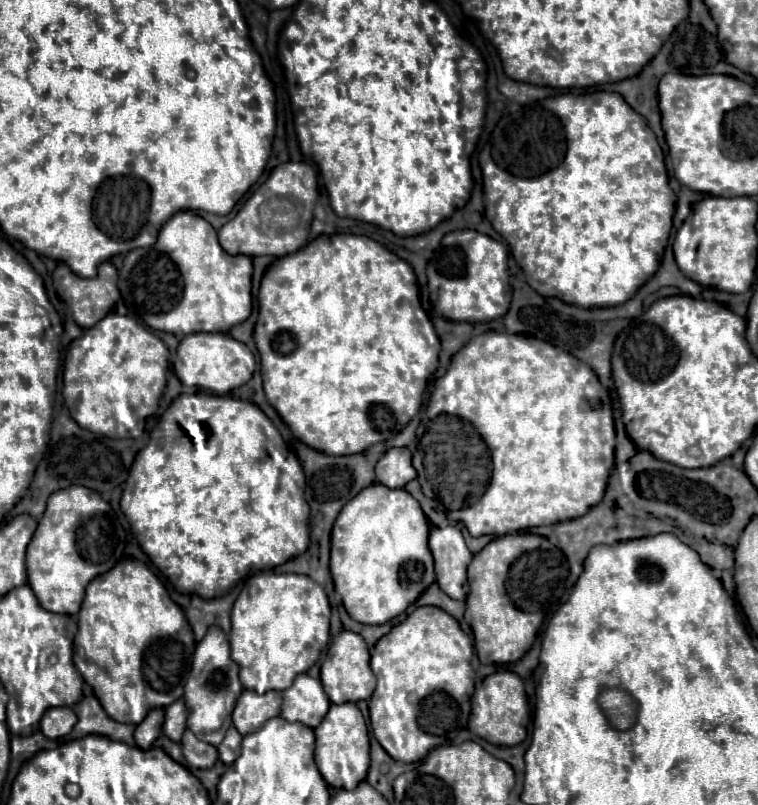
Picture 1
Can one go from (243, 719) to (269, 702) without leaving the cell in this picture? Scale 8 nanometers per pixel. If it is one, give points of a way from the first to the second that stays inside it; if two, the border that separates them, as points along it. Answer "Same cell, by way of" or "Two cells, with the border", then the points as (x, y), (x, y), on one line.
Same cell, by way of (244, 723)

